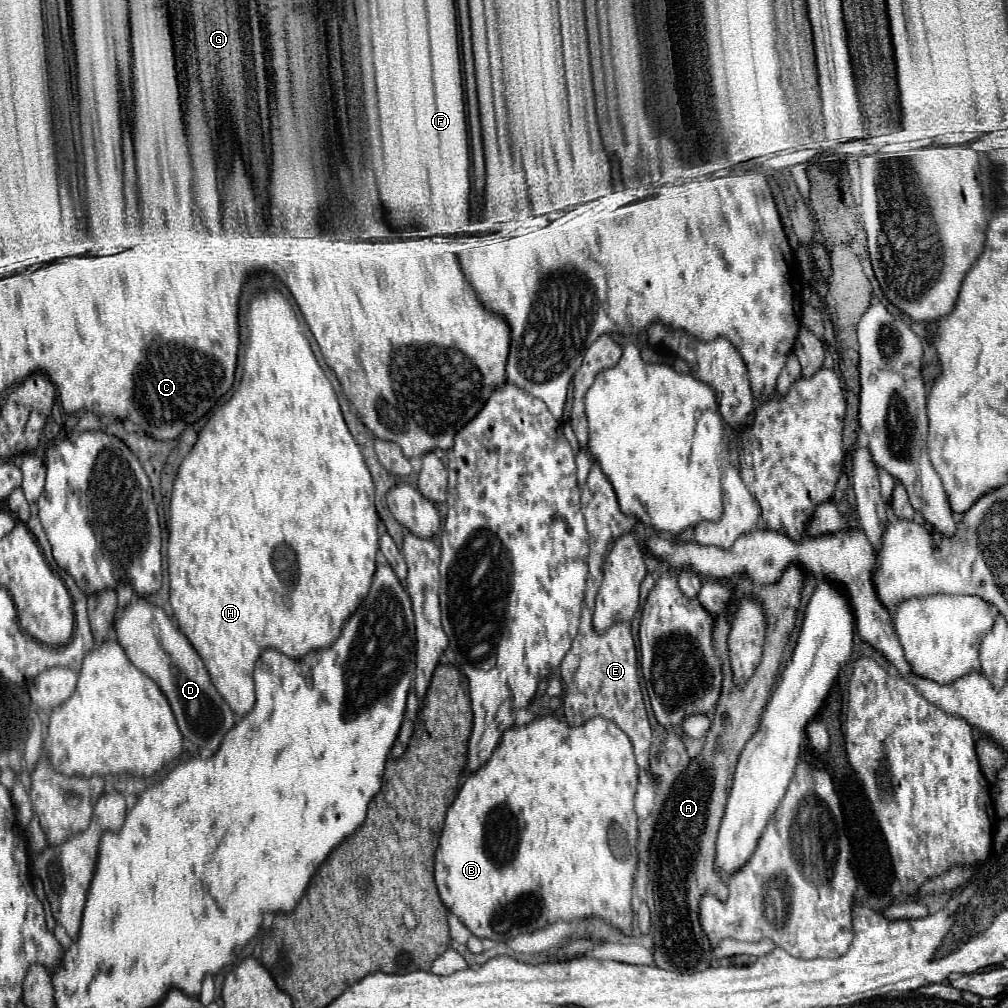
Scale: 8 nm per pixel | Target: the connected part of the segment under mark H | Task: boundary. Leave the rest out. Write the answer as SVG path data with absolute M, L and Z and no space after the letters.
M285 296L281 300L271 298L267 302L253 302L247 314L249 340L243 364L243 380L239 390L225 402L199 432L197 444L183 458L179 466L179 474L173 486L171 508L169 508L169 582L171 582L171 608L179 622L181 632L189 638L197 654L201 656L211 682L219 690L219 694L227 700L231 710L239 716L251 712L255 704L255 688L253 688L253 668L263 650L273 648L283 652L293 660L301 660L311 650L329 648L341 634L345 620L357 610L359 602L367 596L371 588L371 580L375 574L375 556L379 548L379 516L375 510L375 488L369 474L369 468L363 460L359 446L355 444L351 432L345 426L337 396L333 392L331 382L323 374L307 338L303 336L297 316L287 302Z

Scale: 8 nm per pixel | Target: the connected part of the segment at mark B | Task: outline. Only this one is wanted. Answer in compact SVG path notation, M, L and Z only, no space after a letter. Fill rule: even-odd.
M547 716L547 718L535 718L527 726L505 730L501 744L493 752L491 760L465 780L455 802L447 810L445 826L443 826L443 832L439 838L439 846L435 850L435 882L437 882L443 904L447 906L447 910L451 914L455 914L459 920L463 920L463 924L467 924L467 928L473 932L473 936L489 938L495 942L507 942L519 934L541 930L549 922L555 922L555 920L587 918L593 914L607 920L621 932L629 934L631 922L633 922L631 888L633 888L633 870L637 866L637 858L633 856L633 852L627 850L627 836L629 836L629 842L637 842L637 814L633 810L635 788L637 788L637 764L635 764L631 742L621 728L617 728L613 722L609 722L605 718L591 718L581 726L569 728L567 722L553 720L551 716ZM613 824L619 824L625 830L621 836L625 840L619 844L621 848L609 846L609 830Z

